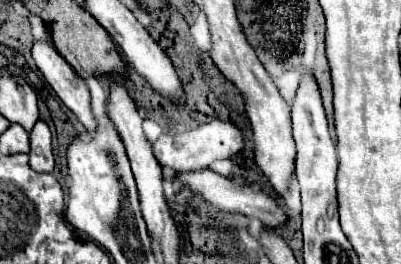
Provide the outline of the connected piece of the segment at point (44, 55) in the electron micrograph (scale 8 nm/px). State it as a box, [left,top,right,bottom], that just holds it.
[33,41,97,133]

